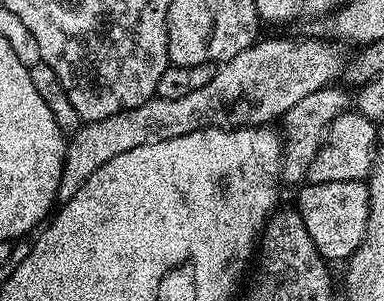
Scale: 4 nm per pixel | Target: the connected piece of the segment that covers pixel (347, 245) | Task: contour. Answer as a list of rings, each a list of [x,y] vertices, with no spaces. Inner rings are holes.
[[[360,180],[306,183],[301,190],[295,207],[303,218],[303,226],[307,226],[307,234],[311,234],[311,242],[315,242],[315,250],[326,262],[348,261],[355,250],[359,250],[359,242],[363,242],[363,230],[367,230],[367,183]]]

